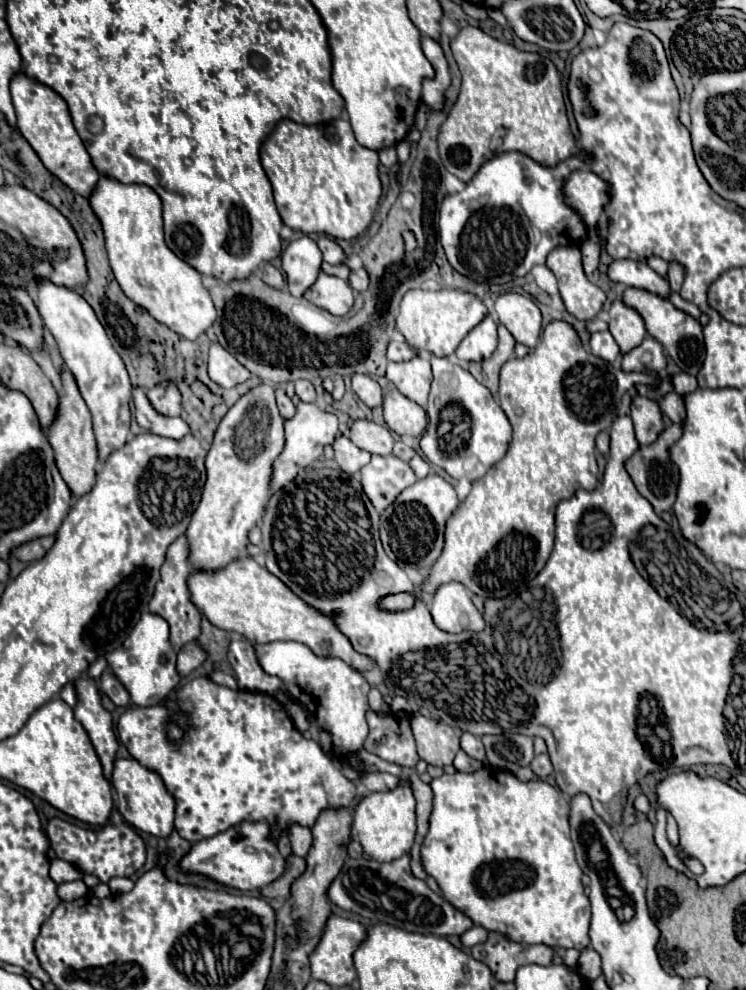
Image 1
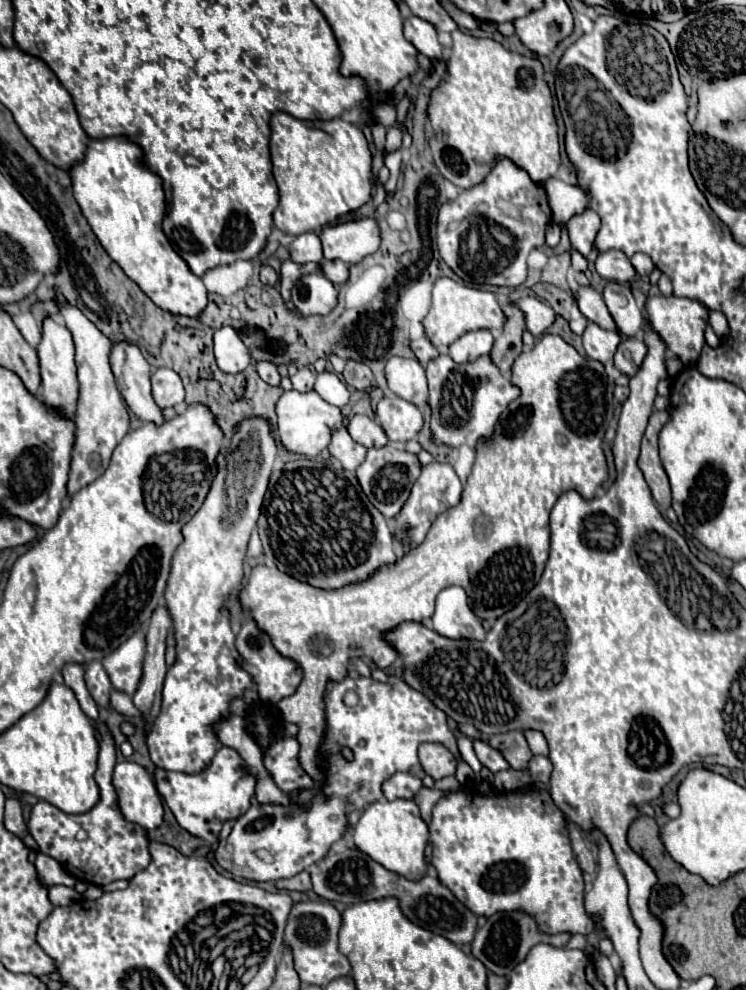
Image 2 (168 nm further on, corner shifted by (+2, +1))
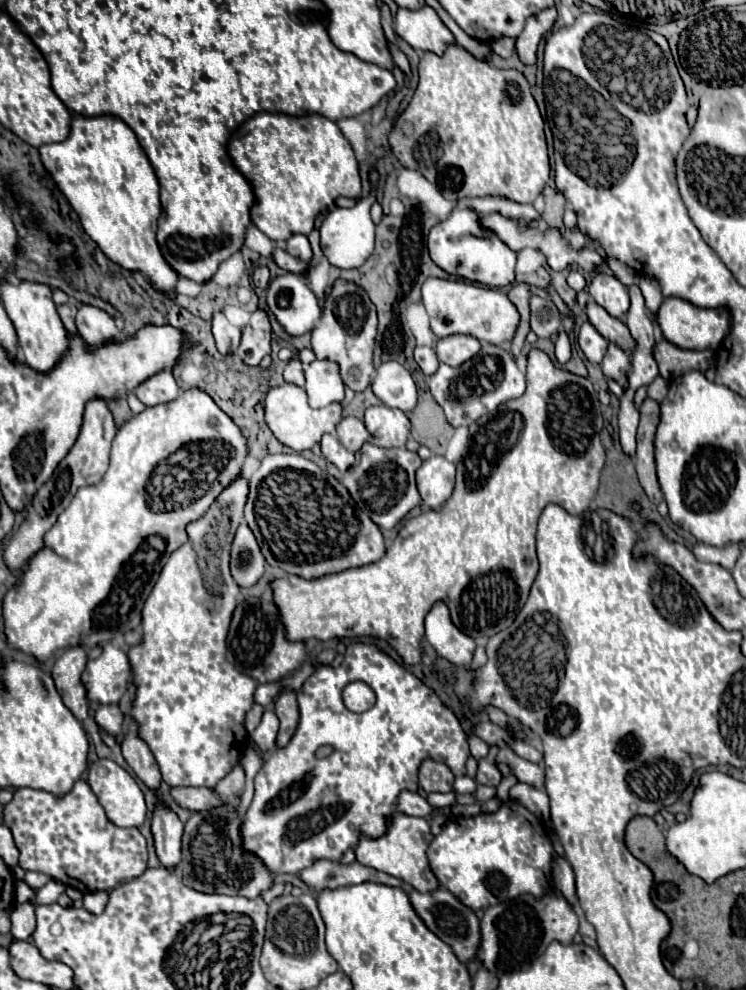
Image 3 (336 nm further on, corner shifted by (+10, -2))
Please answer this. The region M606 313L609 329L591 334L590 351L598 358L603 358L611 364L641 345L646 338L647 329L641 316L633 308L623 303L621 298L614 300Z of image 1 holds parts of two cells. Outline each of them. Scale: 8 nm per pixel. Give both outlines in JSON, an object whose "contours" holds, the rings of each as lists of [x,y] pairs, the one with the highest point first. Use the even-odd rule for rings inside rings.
{"contours":[[[[617,298],[606,313],[611,316],[611,319],[607,316],[608,332],[617,342],[621,356],[641,345],[648,333],[636,310],[625,305],[621,298]]],[[[598,331],[591,334],[590,337],[590,351],[598,358],[603,358],[611,364],[615,364],[614,360],[621,358],[620,348],[617,346],[617,342],[613,339],[613,335],[605,331]]]]}

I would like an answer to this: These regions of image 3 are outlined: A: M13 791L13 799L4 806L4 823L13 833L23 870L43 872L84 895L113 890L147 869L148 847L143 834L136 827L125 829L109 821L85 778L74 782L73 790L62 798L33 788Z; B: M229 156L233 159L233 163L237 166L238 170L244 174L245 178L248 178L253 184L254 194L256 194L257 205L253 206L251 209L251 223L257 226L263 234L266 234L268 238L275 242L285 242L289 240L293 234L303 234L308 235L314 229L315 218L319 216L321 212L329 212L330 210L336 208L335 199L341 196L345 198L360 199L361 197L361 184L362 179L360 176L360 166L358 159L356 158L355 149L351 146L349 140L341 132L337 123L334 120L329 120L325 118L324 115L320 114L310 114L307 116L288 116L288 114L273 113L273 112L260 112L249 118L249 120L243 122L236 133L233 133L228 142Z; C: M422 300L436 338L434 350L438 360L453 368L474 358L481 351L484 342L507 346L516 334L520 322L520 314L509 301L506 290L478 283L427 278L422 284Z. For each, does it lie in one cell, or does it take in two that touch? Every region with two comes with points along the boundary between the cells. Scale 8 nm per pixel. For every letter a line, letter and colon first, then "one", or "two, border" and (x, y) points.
A: one
B: one
C: two, border (436, 341), (453, 333), (464, 333), (472, 335), (482, 342)

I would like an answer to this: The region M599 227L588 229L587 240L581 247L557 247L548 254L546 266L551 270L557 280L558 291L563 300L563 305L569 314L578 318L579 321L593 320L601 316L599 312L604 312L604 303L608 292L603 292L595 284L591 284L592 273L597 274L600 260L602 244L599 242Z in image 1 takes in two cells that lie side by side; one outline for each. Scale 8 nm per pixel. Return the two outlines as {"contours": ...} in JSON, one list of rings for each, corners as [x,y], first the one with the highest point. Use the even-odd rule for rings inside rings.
{"contours":[[[[593,227],[588,229],[587,240],[582,243],[580,252],[582,254],[582,266],[583,271],[589,277],[592,276],[591,272],[597,274],[600,260],[601,260],[601,248],[602,244],[599,242],[599,227]]],[[[557,247],[548,254],[546,266],[551,270],[557,280],[558,291],[563,300],[563,305],[569,314],[578,318],[579,321],[593,320],[601,316],[599,312],[604,312],[604,303],[607,299],[608,292],[603,292],[595,284],[591,284],[591,278],[583,271],[582,254],[580,247]]]]}

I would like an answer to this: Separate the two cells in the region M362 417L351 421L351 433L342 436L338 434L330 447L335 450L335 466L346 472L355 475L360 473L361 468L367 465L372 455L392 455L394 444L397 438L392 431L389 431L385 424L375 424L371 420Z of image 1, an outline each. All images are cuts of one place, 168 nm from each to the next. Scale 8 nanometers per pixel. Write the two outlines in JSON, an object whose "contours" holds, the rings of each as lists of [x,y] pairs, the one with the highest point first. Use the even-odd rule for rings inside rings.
{"contours":[[[[362,417],[350,422],[350,425],[353,425],[351,433],[348,432],[351,442],[372,455],[392,455],[394,444],[397,441],[395,434],[389,431],[385,424],[380,422],[381,426],[379,426],[371,420],[365,420],[365,418]]],[[[343,433],[338,434],[330,447],[330,450],[335,450],[335,466],[346,472],[346,474],[355,475],[360,473],[361,468],[367,465],[372,458],[372,454],[366,450],[362,450],[357,445],[351,442],[349,435]]]]}

